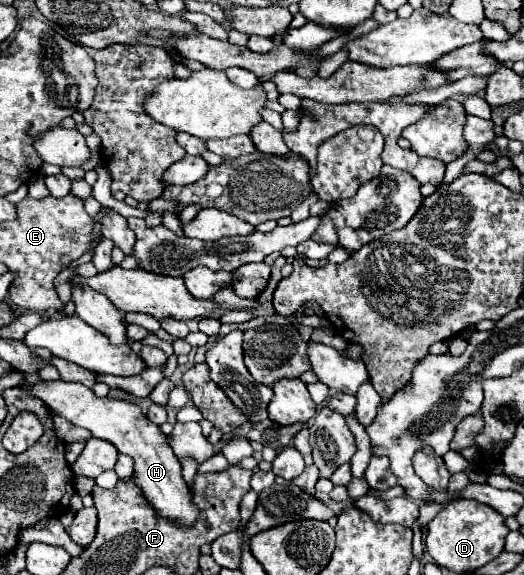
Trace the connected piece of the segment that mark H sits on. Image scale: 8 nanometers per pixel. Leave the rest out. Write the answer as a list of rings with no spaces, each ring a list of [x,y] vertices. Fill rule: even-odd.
[[[41,381],[37,385],[25,385],[27,391],[37,395],[51,411],[69,419],[71,423],[91,431],[93,437],[109,441],[119,453],[133,457],[135,461],[135,483],[141,487],[147,501],[157,509],[161,517],[167,517],[179,525],[191,525],[197,519],[197,509],[189,497],[189,487],[181,477],[181,465],[175,453],[165,445],[165,435],[155,423],[151,423],[137,405],[117,401],[109,397],[95,397],[91,389],[77,383],[63,381]]]

